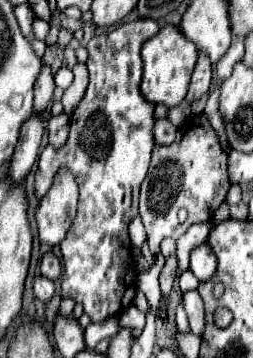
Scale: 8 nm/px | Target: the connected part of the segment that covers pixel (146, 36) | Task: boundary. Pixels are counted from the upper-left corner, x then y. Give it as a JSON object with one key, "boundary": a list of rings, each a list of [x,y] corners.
{"boundary":[[[137,19],[125,25],[119,25],[111,33],[95,35],[87,43],[89,59],[89,87],[81,103],[71,115],[71,133],[63,149],[45,147],[39,157],[39,169],[35,175],[35,191],[39,195],[39,189],[47,189],[47,181],[55,181],[53,173],[59,173],[59,169],[67,167],[79,185],[79,209],[75,223],[71,225],[67,237],[61,243],[63,253],[63,265],[65,273],[61,279],[61,295],[71,297],[77,303],[83,303],[85,313],[91,317],[91,321],[105,321],[107,317],[113,317],[121,311],[125,311],[133,297],[135,297],[135,285],[137,277],[131,267],[123,267],[131,259],[131,243],[127,235],[129,221],[137,215],[137,201],[139,201],[139,187],[147,175],[149,161],[151,161],[151,149],[155,145],[153,139],[153,125],[155,125],[155,105],[143,99],[141,95],[141,75],[143,75],[143,61],[141,61],[141,47],[145,41],[149,41],[159,31],[159,25],[153,19]]]}

